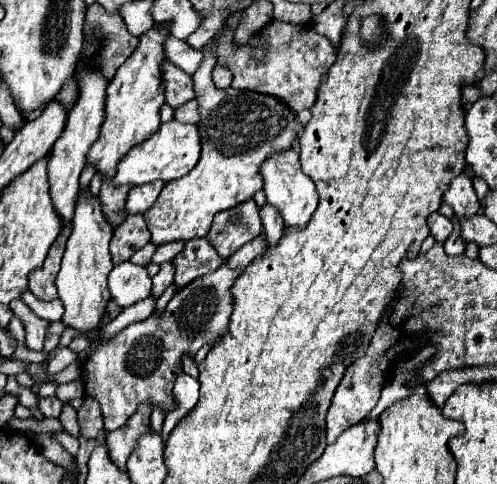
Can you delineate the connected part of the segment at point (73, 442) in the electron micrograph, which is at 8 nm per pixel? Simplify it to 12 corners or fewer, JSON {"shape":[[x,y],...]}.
{"shape":[[65,430],[51,433],[73,457],[79,449],[79,441]]}

